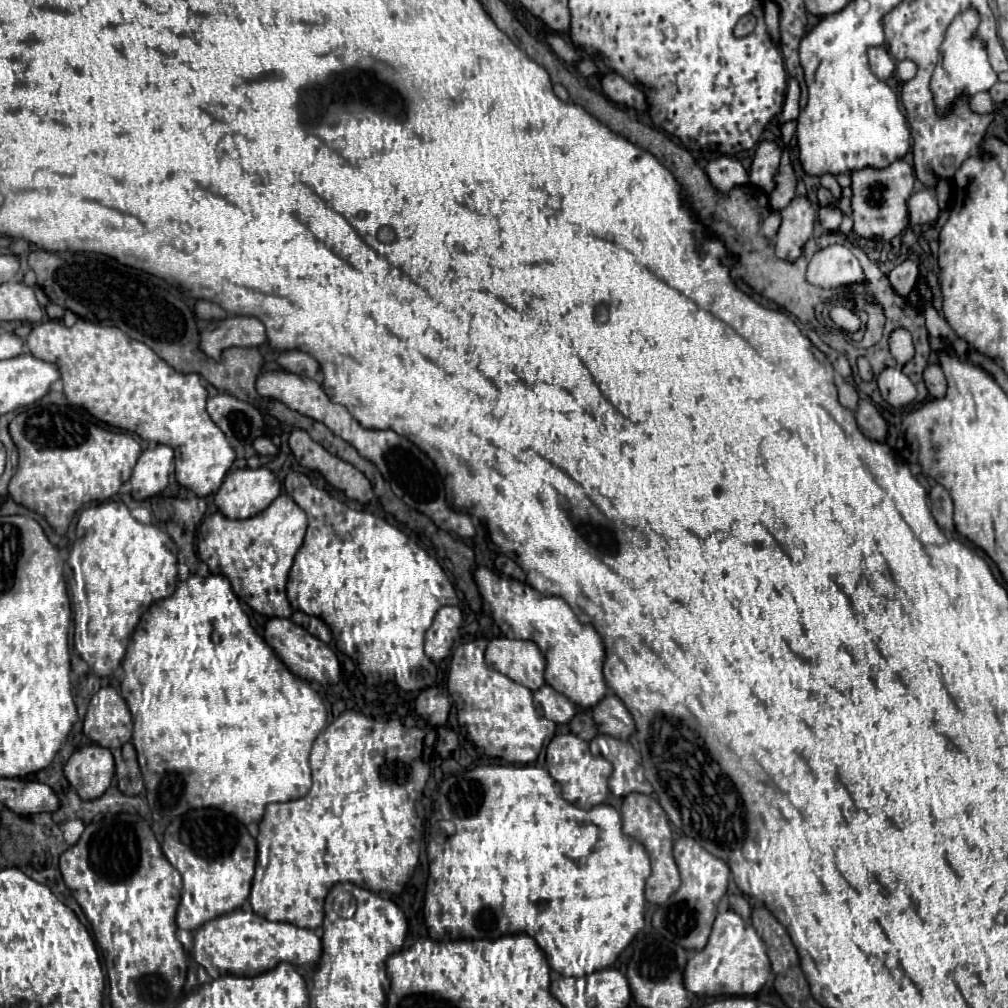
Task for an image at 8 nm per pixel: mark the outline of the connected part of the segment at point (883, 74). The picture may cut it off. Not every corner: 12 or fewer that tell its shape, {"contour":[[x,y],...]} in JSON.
{"contour":[[885,46],[869,48],[871,72],[881,80],[891,78],[895,60]]}

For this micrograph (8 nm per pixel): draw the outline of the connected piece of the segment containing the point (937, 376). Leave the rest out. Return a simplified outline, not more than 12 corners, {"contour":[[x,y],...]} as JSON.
{"contour":[[939,364],[923,372],[925,386],[933,398],[945,396],[945,376]]}

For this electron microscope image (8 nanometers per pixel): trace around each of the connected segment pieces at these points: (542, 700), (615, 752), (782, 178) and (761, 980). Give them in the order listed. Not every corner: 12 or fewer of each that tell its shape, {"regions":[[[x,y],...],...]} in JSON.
{"regions":[[[549,684],[533,694],[547,720],[569,724],[577,708]],[[598,734],[594,753],[613,766],[615,796],[653,792],[641,754],[629,742]],[[782,151],[771,208],[783,210],[795,198],[795,174]],[[733,910],[715,918],[707,946],[685,966],[698,996],[751,996],[769,958]]]}

